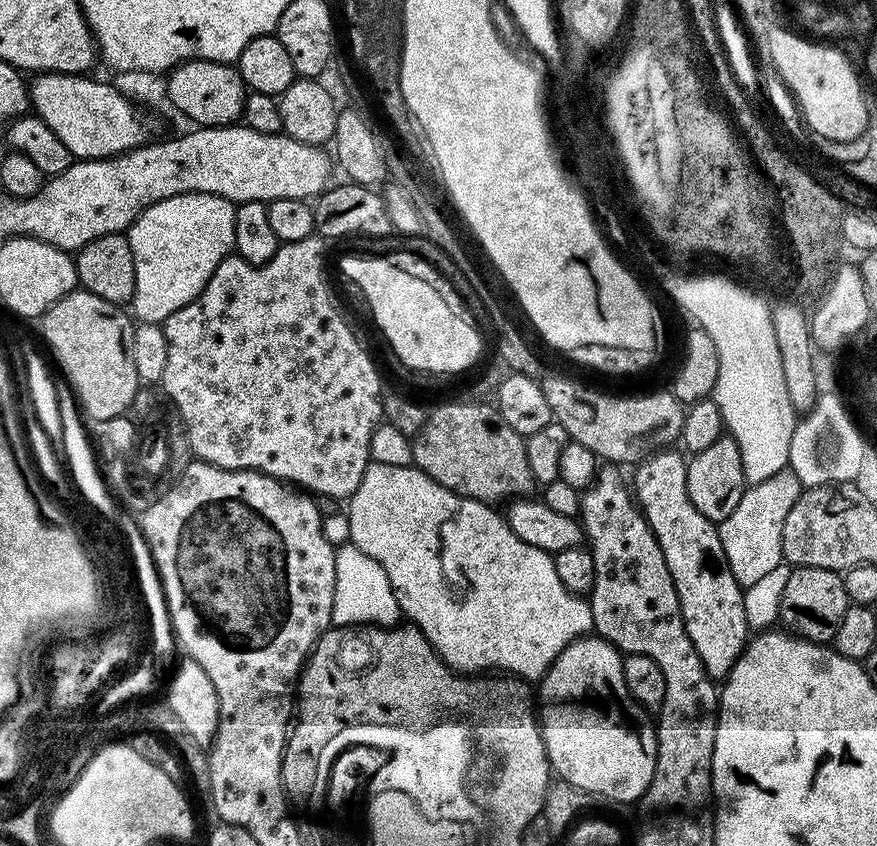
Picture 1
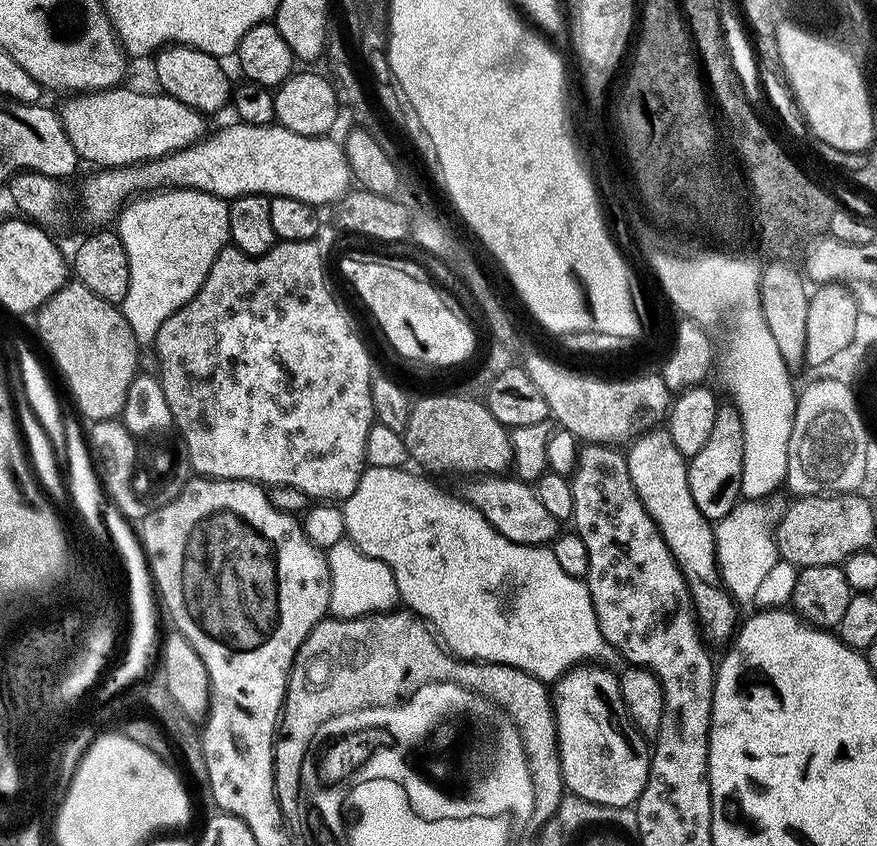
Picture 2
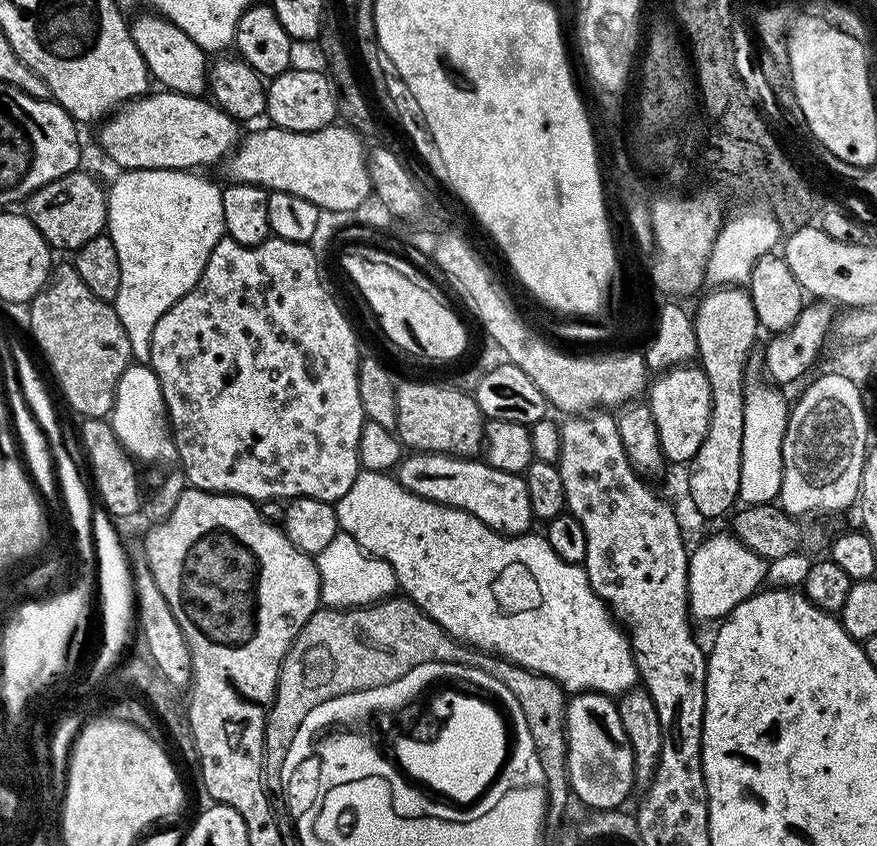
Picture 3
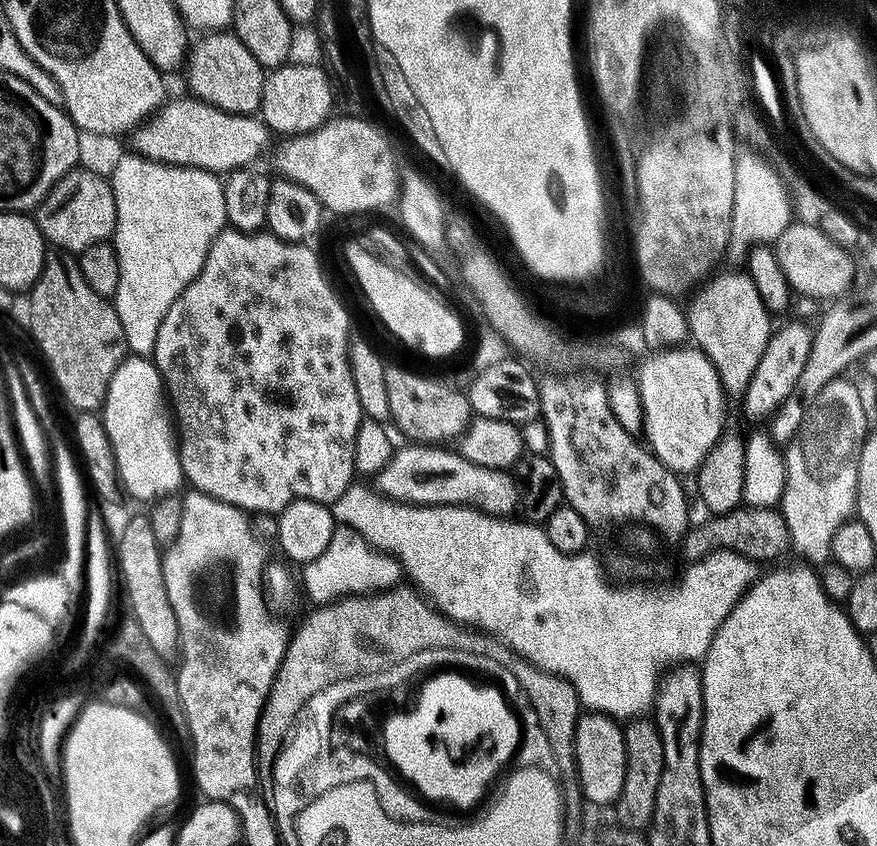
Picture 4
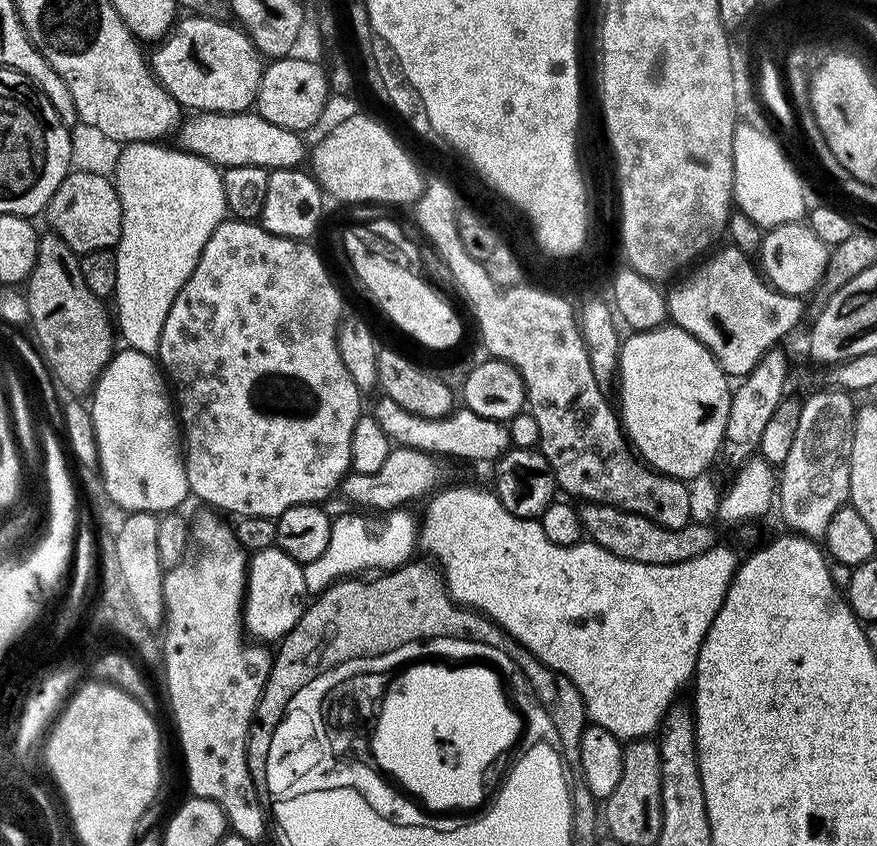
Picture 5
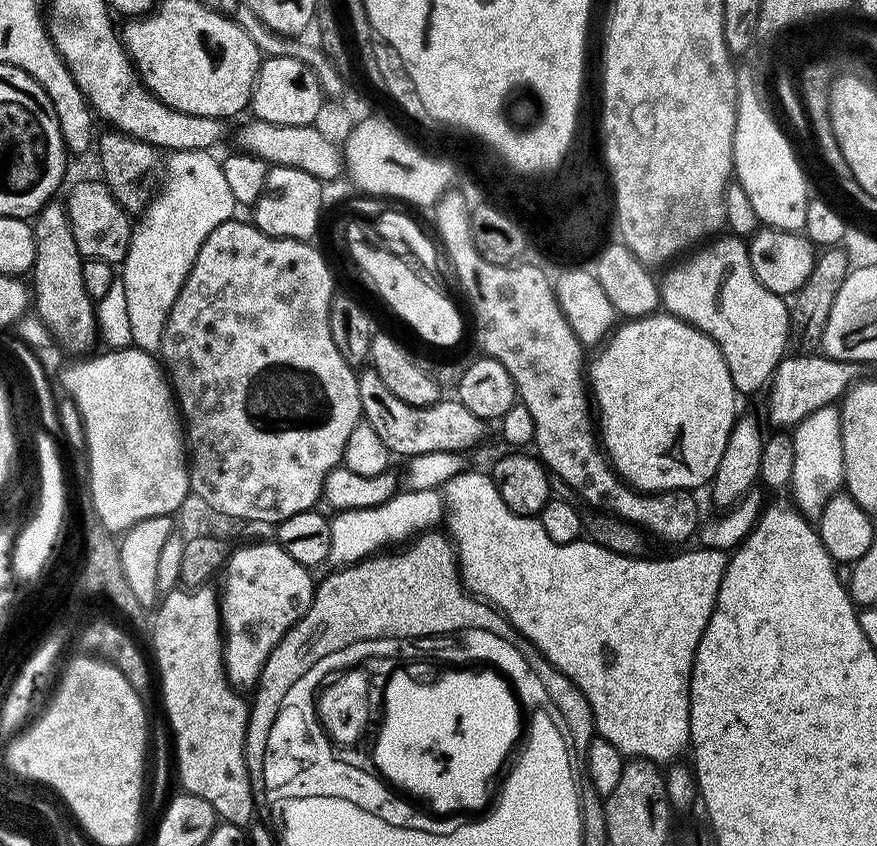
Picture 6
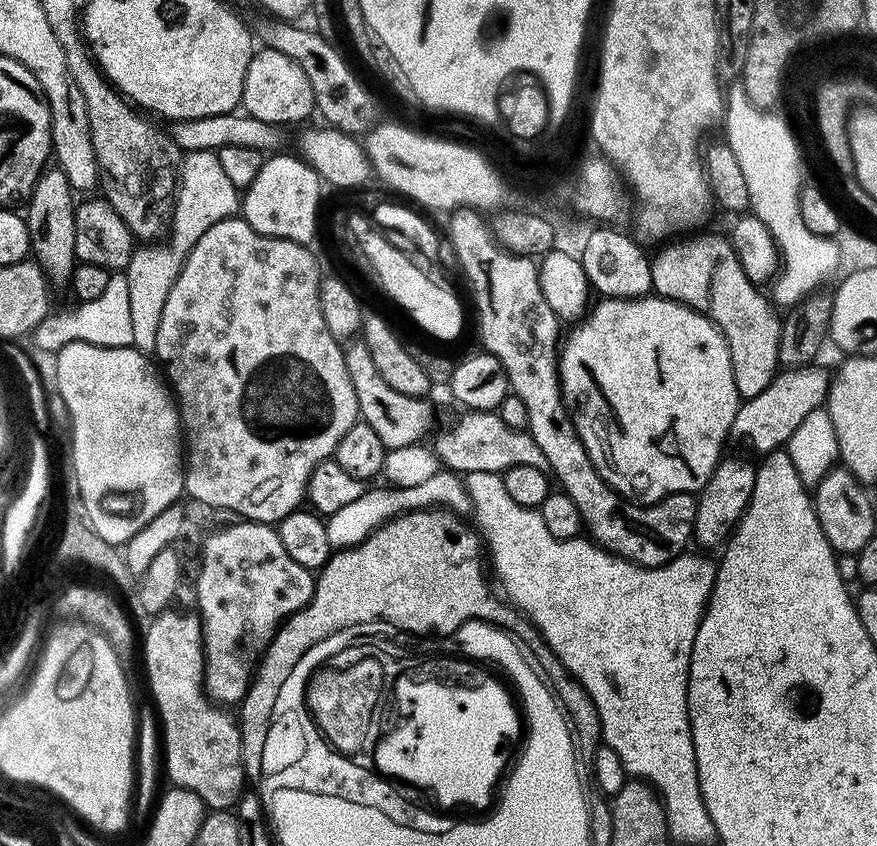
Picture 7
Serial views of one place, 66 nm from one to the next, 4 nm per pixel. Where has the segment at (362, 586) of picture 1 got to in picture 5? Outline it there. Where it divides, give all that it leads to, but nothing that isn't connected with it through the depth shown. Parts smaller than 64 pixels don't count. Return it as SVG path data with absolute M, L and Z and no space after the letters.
M351 510L337 515L330 526L330 542L326 550L317 560L304 565L304 577L309 593L319 594L338 580L356 578L373 570L391 570L405 563L406 556L400 543L407 532L408 524L404 520L394 521L388 532L383 532L382 529L375 528L366 517L355 516Z

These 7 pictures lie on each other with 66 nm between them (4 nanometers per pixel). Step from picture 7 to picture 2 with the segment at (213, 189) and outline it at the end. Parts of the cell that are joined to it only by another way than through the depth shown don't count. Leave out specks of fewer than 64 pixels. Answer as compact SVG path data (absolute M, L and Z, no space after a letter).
M196 188L157 190L124 205L114 224L115 231L122 238L122 246L126 246L126 262L130 266L130 288L126 290L122 311L141 345L151 345L162 322L198 294L206 274L210 274L210 266L214 266L214 258L218 258L223 248L229 247L228 207L229 201Z

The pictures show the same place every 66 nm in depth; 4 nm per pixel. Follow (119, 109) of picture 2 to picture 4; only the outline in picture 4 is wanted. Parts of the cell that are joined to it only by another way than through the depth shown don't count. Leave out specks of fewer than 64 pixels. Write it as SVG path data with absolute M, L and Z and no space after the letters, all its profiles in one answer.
M195 98L187 99L169 99L155 114L136 127L136 131L130 136L133 146L136 147L133 148L135 155L156 160L159 164L176 164L179 168L201 168L217 174L229 174L236 169L247 169L256 164L255 160L263 154L264 147L268 144L268 136L270 137L270 129L263 119L255 115L239 116Z

